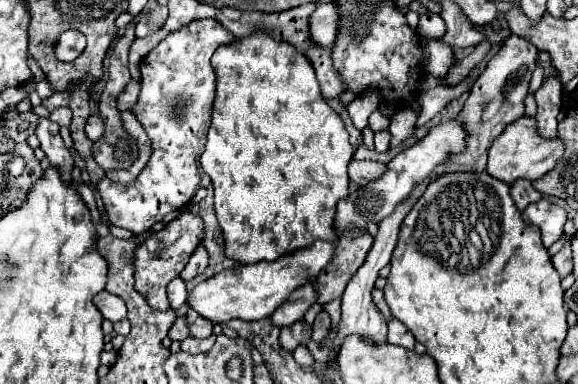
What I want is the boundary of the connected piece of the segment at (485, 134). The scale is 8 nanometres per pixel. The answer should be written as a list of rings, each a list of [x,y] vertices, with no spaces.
[[[510,35],[506,39],[504,47],[500,47],[500,51],[488,61],[486,69],[472,85],[470,97],[466,99],[464,109],[458,115],[458,119],[464,123],[468,131],[468,151],[464,151],[464,155],[456,155],[456,159],[448,159],[444,167],[436,167],[432,179],[442,173],[470,171],[470,169],[476,171],[486,167],[486,155],[492,141],[504,131],[508,123],[524,115],[524,97],[528,95],[528,85],[530,85],[536,57],[538,57],[538,51],[536,47],[532,47],[532,43],[526,43],[518,35]]]

